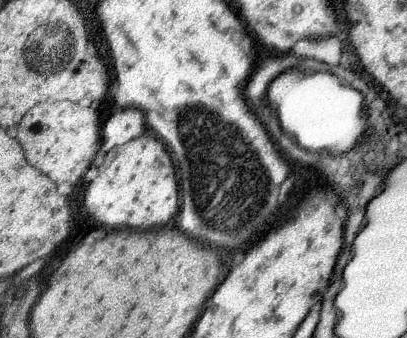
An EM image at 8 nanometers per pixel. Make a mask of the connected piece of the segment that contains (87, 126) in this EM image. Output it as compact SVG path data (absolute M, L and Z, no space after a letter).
M74 102L36 104L26 112L13 130L16 132L16 140L24 149L28 164L40 169L40 172L57 183L64 180L78 182L101 147L96 112L92 108L80 108Z

